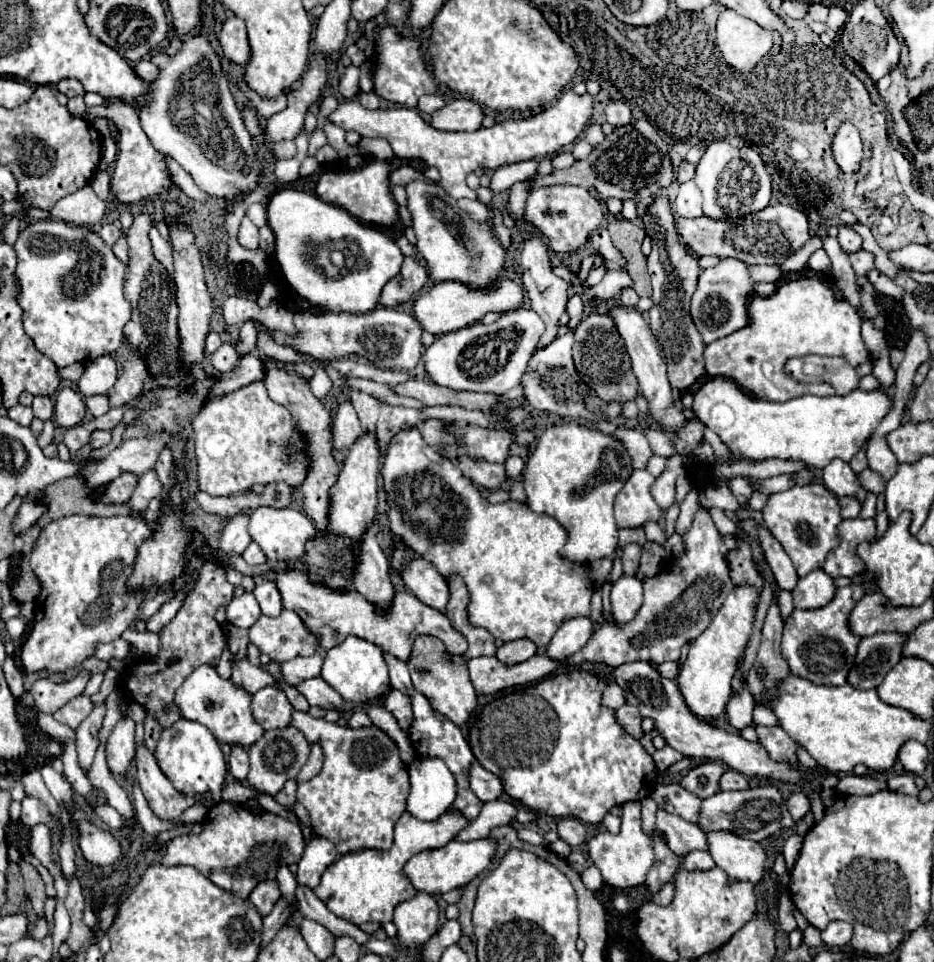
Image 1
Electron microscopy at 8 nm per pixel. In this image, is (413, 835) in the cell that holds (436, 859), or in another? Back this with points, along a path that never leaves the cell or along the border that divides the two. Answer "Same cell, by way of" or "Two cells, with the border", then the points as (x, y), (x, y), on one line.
Two cells, with the border (418, 891), (413, 888), (411, 881), (405, 878), (403, 866), (415, 854), (423, 850), (442, 848), (451, 840), (456, 839)

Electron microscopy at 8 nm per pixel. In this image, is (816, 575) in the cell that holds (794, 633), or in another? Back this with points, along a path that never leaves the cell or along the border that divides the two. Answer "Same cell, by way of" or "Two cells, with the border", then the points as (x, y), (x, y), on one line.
Two cells, with the border (794, 609), (812, 610), (815, 608), (821, 608), (821, 606), (825, 606), (825, 604), (828, 604), (833, 599), (833, 596), (836, 592), (836, 587)

